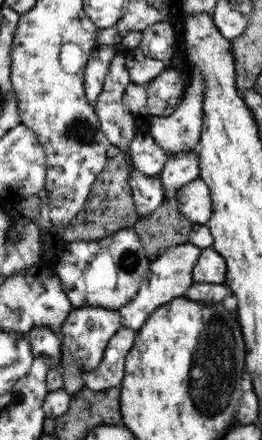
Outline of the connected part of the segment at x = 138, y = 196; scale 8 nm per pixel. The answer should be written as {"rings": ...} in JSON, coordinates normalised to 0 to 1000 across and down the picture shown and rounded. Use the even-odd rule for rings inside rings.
{"rings":[[[508,373],[500,382],[500,439],[527,491],[584,486],[634,450],[630,425],[611,405],[538,395]]]}

